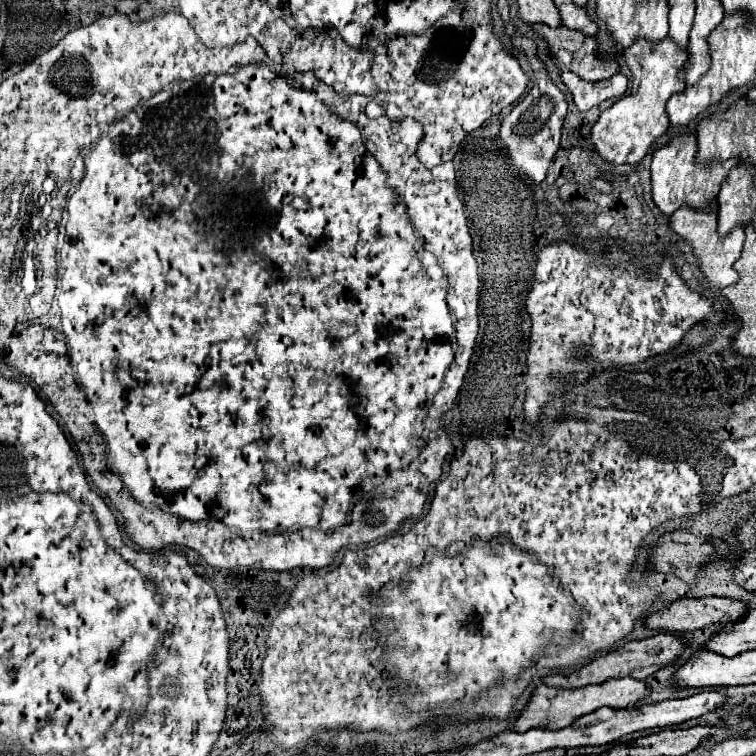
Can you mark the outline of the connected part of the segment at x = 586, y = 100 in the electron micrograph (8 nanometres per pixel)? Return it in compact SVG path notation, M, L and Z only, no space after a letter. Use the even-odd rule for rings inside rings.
M563 73L561 77L567 89L573 93L573 101L579 111L589 111L591 107L599 105L605 99L613 99L613 97L619 99L627 91L627 77L623 73L617 73L611 79L595 81L595 83L579 79L579 75L575 73Z

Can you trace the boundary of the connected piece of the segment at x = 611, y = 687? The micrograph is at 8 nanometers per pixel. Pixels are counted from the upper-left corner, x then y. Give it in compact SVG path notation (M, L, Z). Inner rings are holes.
M631 677L621 679L609 679L603 685L585 685L579 689L555 689L547 685L537 685L531 693L531 699L527 707L521 711L515 723L509 725L509 731L525 733L533 727L547 727L547 729L563 729L569 723L573 723L577 717L587 715L589 711L597 711L599 707L611 707L611 709L625 709L633 707L635 701L647 695L647 683L637 681Z

